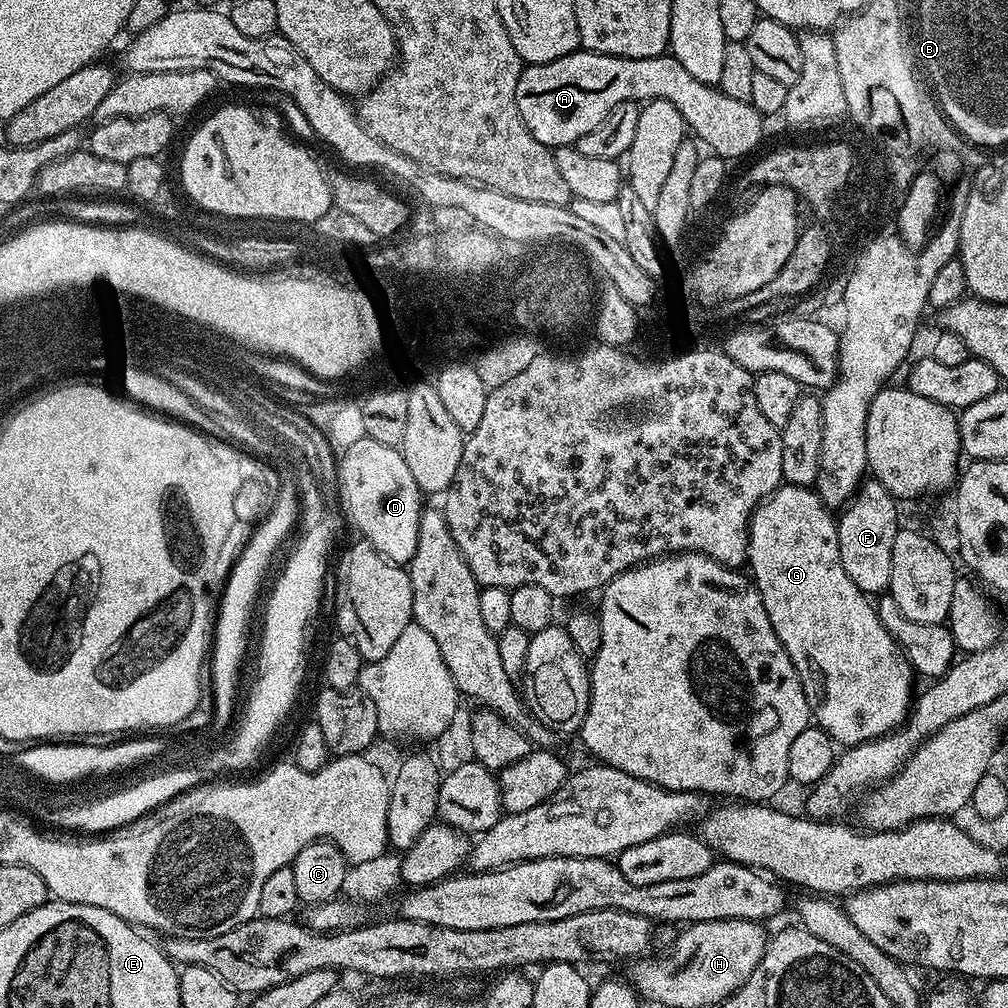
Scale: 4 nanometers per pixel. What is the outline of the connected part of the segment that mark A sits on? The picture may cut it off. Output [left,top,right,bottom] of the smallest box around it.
[516,50,765,162]

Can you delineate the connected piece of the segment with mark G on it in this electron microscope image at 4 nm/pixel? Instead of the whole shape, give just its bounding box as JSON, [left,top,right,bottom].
[746,483,914,746]

